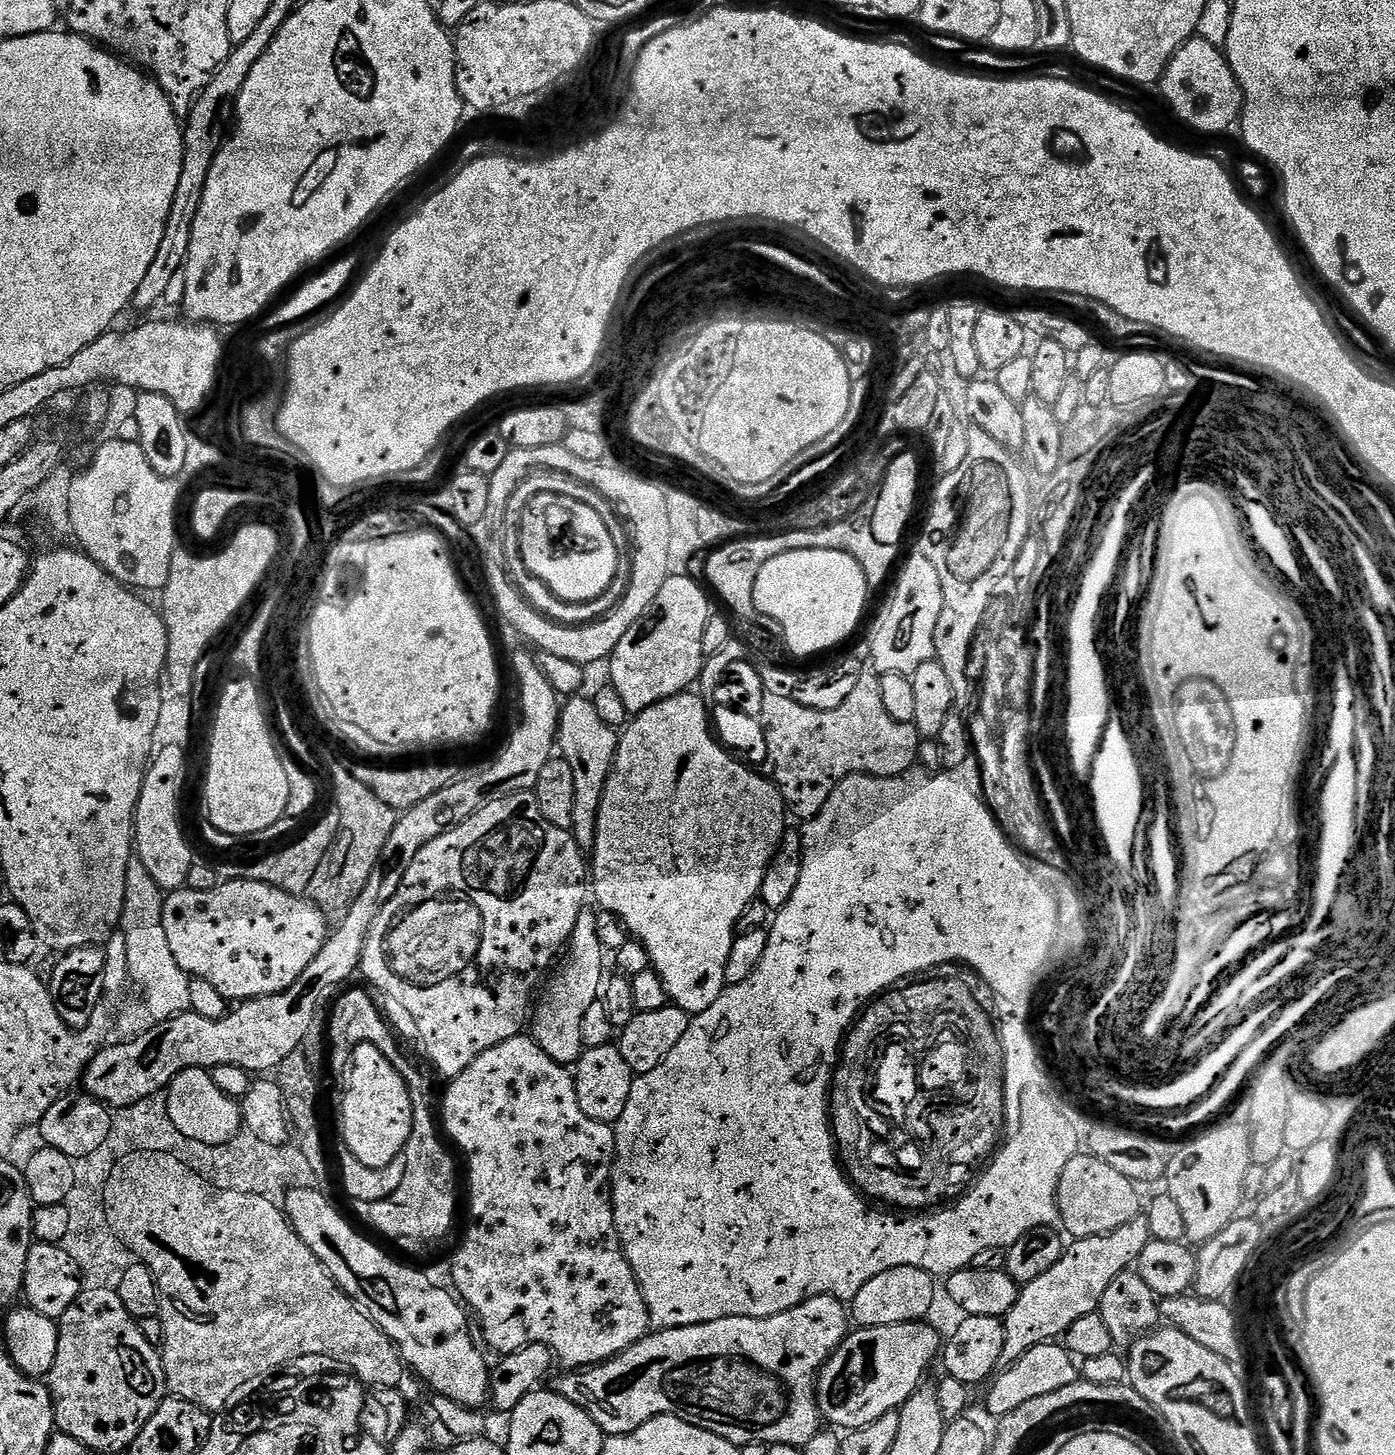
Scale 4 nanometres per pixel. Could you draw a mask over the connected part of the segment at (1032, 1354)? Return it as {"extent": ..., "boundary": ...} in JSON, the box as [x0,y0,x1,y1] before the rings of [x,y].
{"extent":[988,1343,1077,1418],"boundary":[[[1063,1343],[1039,1344],[1026,1350],[1026,1354],[1022,1354],[1022,1358],[1007,1365],[991,1381],[992,1389],[988,1392],[988,1412],[993,1418],[1005,1416],[1018,1410],[1018,1406],[1031,1402],[1034,1398],[1042,1398],[1042,1394],[1050,1394],[1053,1390],[1062,1390],[1062,1386],[1070,1386],[1070,1382],[1074,1382],[1077,1378],[1077,1361]]]}

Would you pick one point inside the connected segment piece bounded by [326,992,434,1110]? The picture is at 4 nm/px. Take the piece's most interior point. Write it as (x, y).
(353, 1019)

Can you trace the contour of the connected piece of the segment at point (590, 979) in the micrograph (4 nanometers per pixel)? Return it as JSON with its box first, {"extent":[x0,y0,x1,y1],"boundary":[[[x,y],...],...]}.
{"extent":[530,912,606,1066],"boundary":[[[580,912],[578,922],[574,922],[574,934],[568,939],[566,951],[559,961],[560,969],[558,964],[551,973],[552,981],[550,976],[547,981],[548,989],[539,993],[530,1016],[532,1039],[538,1046],[542,1046],[542,1050],[546,1050],[546,1054],[550,1054],[550,1058],[554,1058],[554,1062],[565,1066],[575,1065],[586,1051],[582,1042],[582,1021],[586,1018],[586,1010],[590,1010],[590,1006],[597,1003],[601,995],[602,985],[606,980],[604,959],[606,953],[598,938],[596,912]]]}

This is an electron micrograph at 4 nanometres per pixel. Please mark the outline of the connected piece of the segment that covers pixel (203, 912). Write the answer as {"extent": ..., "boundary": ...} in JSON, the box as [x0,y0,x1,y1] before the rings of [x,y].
{"extent":[161,878,330,1002],"boundary":[[[243,878],[225,879],[214,890],[199,892],[185,886],[169,891],[164,897],[161,925],[166,930],[167,945],[185,974],[210,982],[210,986],[214,986],[214,990],[229,1002],[257,1000],[294,986],[330,935],[329,922],[307,899]]]}

